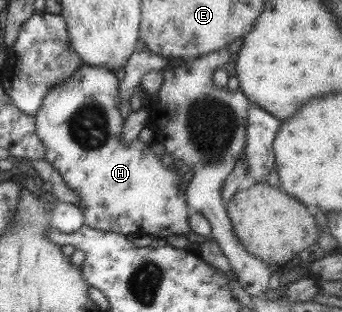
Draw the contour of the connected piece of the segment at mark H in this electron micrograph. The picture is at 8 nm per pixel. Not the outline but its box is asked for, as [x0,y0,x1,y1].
[33,65,188,239]

